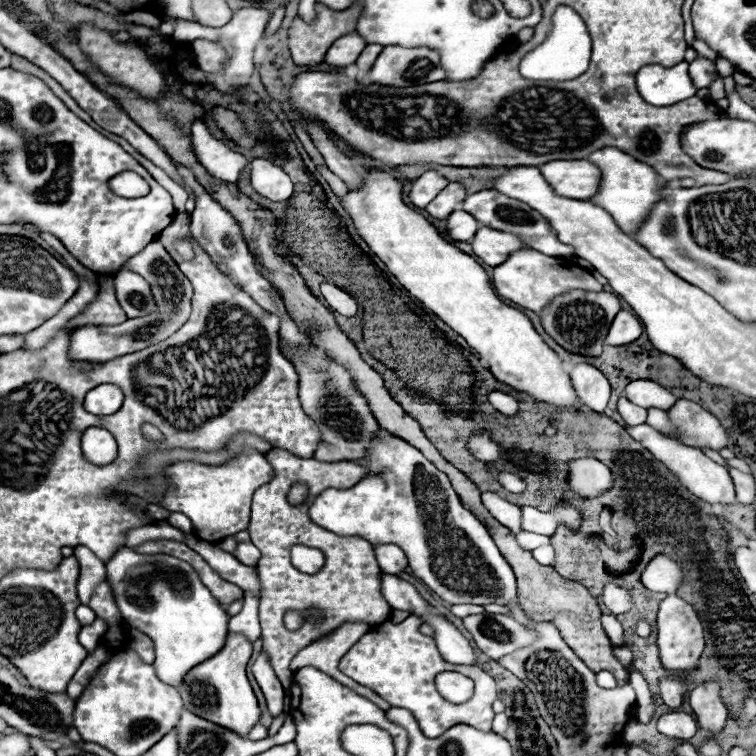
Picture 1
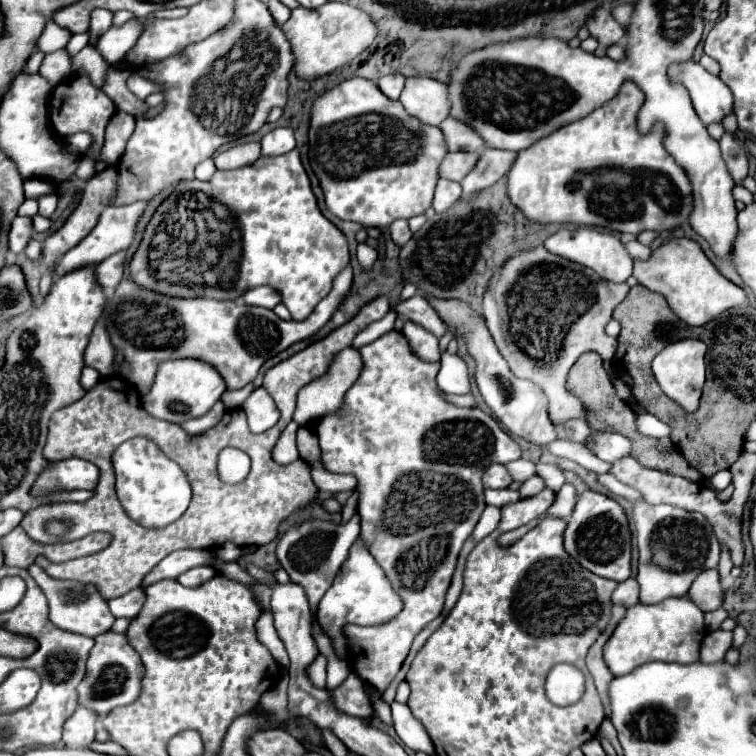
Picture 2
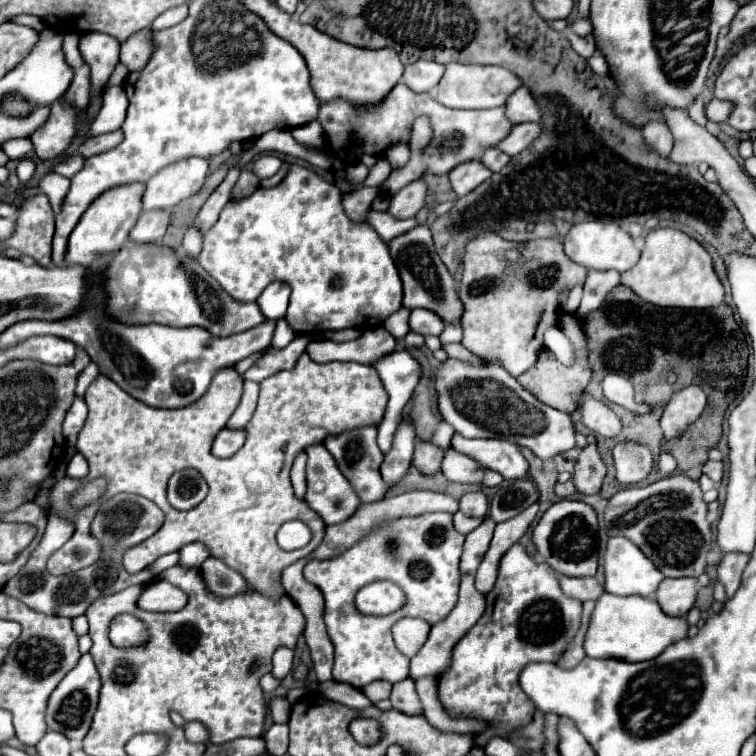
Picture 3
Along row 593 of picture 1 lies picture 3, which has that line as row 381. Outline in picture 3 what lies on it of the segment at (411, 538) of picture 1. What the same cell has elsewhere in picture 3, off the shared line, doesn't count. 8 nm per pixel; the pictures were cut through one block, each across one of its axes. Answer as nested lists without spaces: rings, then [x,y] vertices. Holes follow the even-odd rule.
[[[448,358],[440,362],[436,368],[436,392],[438,392],[438,410],[442,418],[454,426],[458,434],[464,434],[466,438],[504,438],[508,442],[514,442],[518,446],[530,448],[540,458],[552,458],[556,454],[562,454],[570,448],[574,448],[574,428],[570,422],[570,414],[564,414],[560,410],[554,410],[542,402],[538,402],[528,390],[524,390],[512,374],[502,370],[500,362],[480,358],[480,364],[468,362],[468,360],[456,360]]]

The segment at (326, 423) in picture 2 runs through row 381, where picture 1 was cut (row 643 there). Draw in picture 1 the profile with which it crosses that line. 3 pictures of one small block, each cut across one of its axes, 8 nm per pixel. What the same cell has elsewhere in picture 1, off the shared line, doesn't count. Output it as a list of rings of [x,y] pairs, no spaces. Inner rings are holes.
[[[408,616],[400,624],[382,622],[374,626],[368,634],[346,652],[340,660],[340,670],[360,682],[362,686],[374,690],[378,696],[382,696],[386,702],[390,702],[396,708],[406,708],[414,714],[416,722],[420,724],[420,730],[428,738],[438,738],[442,732],[456,724],[468,724],[478,730],[490,730],[494,710],[492,702],[496,700],[496,686],[494,678],[490,678],[484,670],[474,670],[474,666],[456,666],[446,662],[438,648],[434,638],[420,634],[422,618]],[[440,672],[460,672],[474,680],[474,696],[466,704],[450,704],[444,700],[434,686],[434,678]]]

